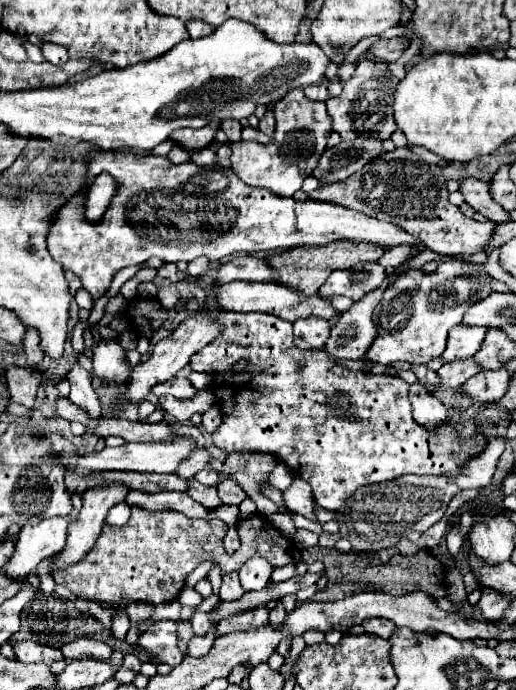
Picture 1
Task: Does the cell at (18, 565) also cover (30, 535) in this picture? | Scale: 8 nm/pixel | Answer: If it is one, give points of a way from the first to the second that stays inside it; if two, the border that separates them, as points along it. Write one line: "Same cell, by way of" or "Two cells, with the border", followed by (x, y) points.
Same cell, by way of (26, 550)

